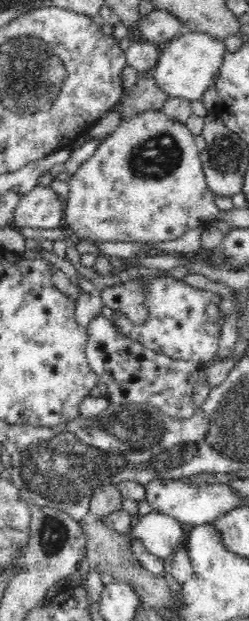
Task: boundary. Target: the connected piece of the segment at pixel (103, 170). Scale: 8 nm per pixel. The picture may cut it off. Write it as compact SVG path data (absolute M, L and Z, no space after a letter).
M148 109L125 118L115 131L100 139L93 155L83 160L68 182L69 195L63 214L65 225L77 241L158 244L179 239L185 232L217 218L220 210L206 183L194 136L184 123L175 121L162 109Z

